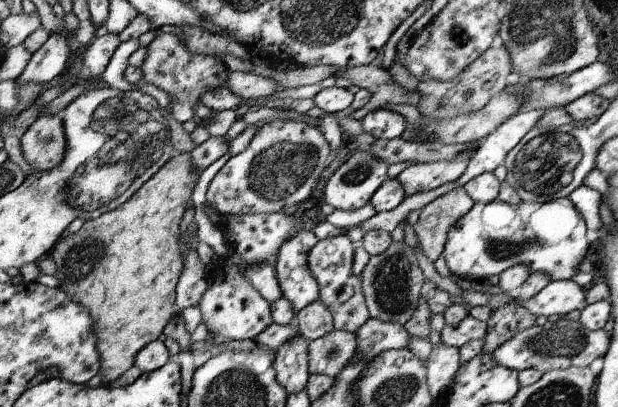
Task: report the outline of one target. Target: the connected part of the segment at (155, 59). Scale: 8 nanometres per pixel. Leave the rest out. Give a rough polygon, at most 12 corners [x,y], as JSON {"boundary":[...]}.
{"boundary":[[172,31],[147,46],[145,82],[192,119],[203,92],[226,86],[220,58],[190,52]]}

